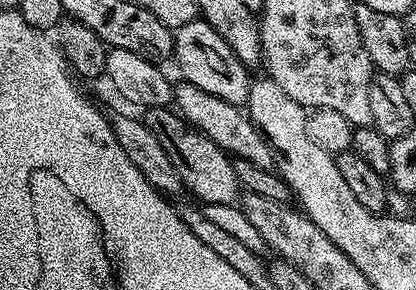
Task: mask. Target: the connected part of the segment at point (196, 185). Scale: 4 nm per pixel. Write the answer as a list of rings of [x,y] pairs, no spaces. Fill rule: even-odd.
[[[163,105],[145,108],[142,120],[150,127],[150,131],[154,131],[166,155],[170,155],[170,163],[174,163],[174,171],[178,171],[189,194],[192,192],[207,205],[231,205],[241,196],[242,186],[232,166],[233,158],[218,148],[201,129],[186,121],[175,108]]]

